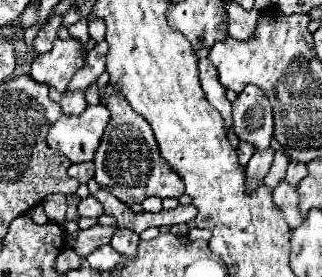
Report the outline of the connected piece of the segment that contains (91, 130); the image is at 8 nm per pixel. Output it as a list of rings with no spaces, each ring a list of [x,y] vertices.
[[[102,105],[88,107],[78,117],[62,115],[48,131],[48,145],[70,157],[72,163],[92,161],[98,141],[106,129],[106,121],[110,121],[110,111]]]

